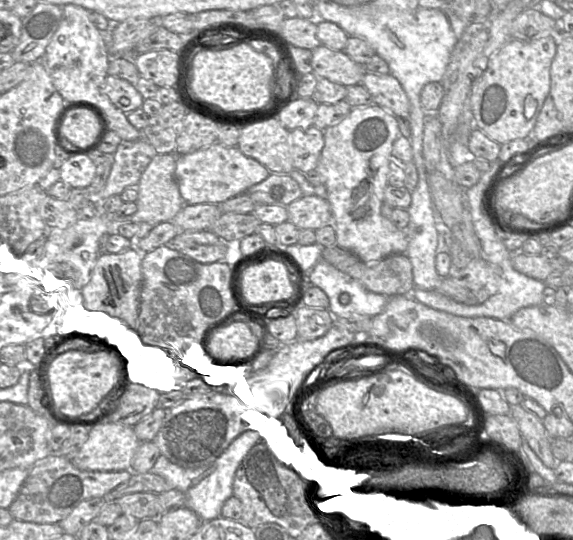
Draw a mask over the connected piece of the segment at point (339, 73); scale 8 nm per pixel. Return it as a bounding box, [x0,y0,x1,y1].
[312,45,365,87]

